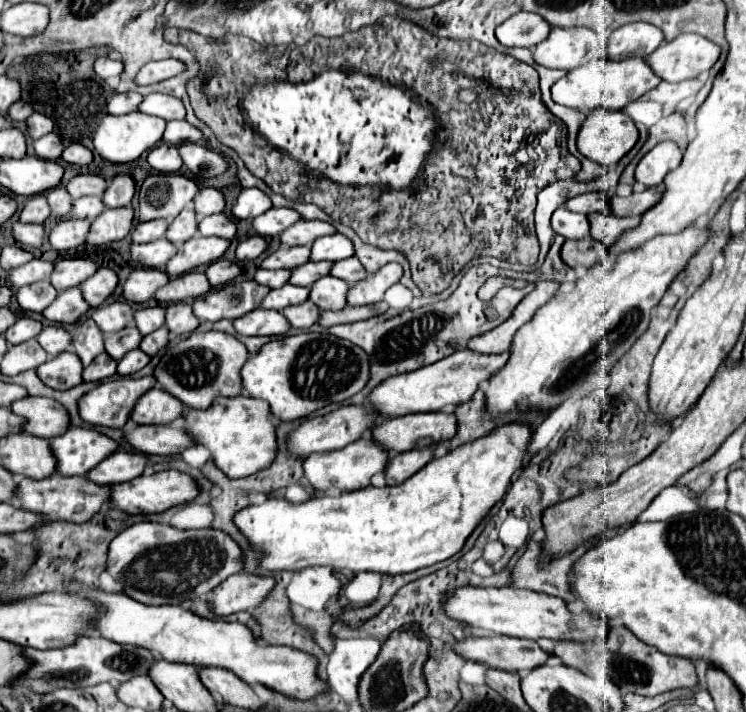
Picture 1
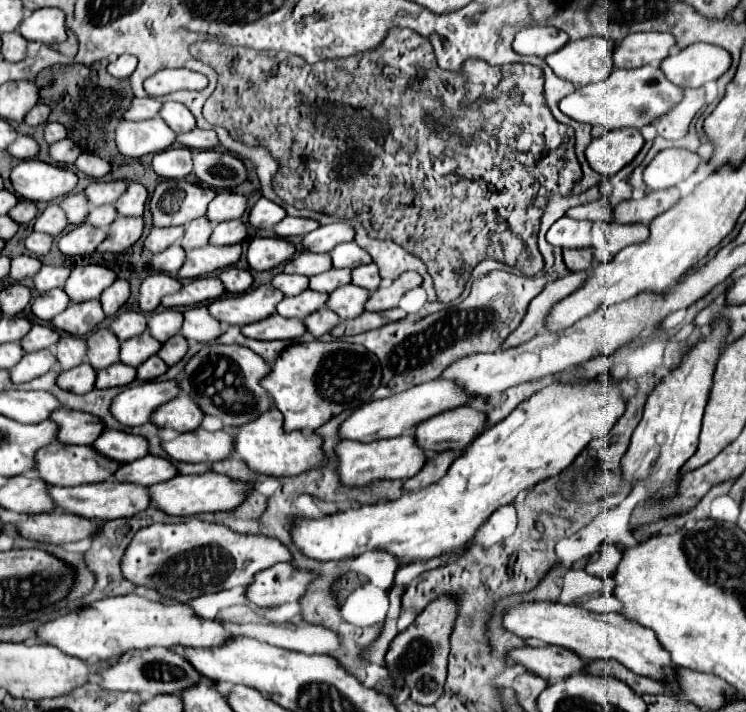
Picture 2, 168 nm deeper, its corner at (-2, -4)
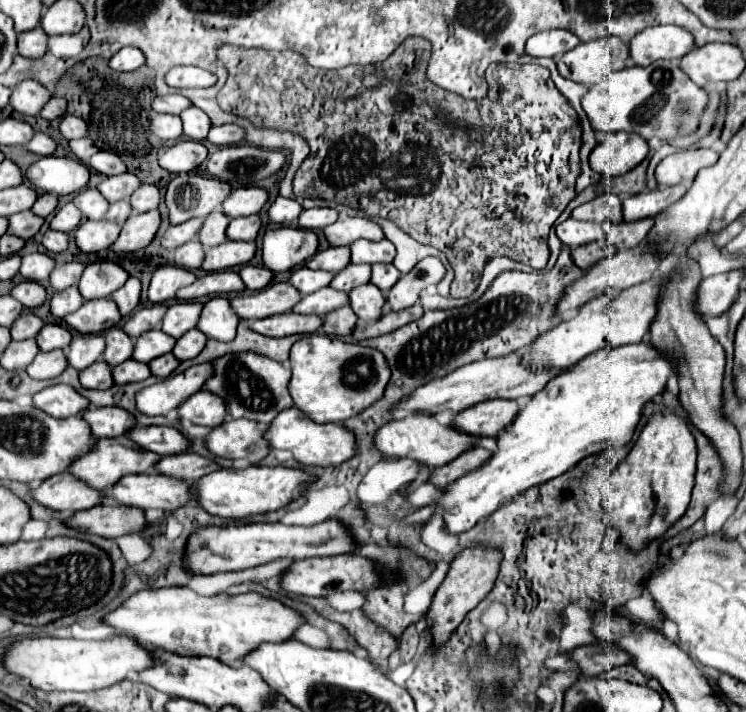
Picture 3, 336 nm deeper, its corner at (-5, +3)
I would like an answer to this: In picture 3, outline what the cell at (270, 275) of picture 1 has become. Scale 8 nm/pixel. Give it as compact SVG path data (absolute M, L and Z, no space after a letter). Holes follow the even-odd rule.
M307 266L297 268L291 274L291 284L301 292L301 294L311 294L315 290L319 290L321 286L329 286L333 274L331 272L323 272L323 270L311 270Z

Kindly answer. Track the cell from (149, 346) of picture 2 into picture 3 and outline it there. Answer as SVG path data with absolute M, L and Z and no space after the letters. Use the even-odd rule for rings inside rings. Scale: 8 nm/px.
M149 330L145 334L141 334L135 342L135 350L133 350L133 358L137 362L151 362L151 358L157 358L159 354L171 352L175 344L175 338L161 332L161 330Z

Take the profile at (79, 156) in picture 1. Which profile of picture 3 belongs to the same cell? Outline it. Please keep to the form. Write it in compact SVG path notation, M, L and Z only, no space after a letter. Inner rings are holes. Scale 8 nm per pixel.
M99 150L97 154L93 154L89 160L89 166L103 176L115 176L125 172L125 164L121 162L121 158L107 150Z

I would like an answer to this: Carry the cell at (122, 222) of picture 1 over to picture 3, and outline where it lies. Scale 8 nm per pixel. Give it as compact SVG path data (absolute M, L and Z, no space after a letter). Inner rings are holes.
M149 210L143 214L131 214L121 228L119 238L113 242L113 252L135 252L145 248L161 224L159 210Z

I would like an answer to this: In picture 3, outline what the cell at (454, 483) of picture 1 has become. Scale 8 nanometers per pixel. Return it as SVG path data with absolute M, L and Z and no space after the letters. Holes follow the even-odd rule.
M645 342L603 348L589 354L551 378L545 388L517 412L513 422L497 436L497 450L491 458L447 484L441 498L431 504L431 516L421 520L421 524L429 524L441 510L445 528L451 534L461 534L471 530L481 518L491 516L505 500L513 500L513 496L531 486L561 476L585 456L627 444L639 422L643 404L665 388L671 374L671 362Z

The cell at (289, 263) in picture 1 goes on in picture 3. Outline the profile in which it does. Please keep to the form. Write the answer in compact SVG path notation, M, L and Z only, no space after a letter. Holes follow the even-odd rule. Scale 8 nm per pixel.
M329 246L327 250L317 252L313 258L305 262L307 268L313 270L329 270L329 272L339 272L349 264L349 250L347 248L333 248Z

